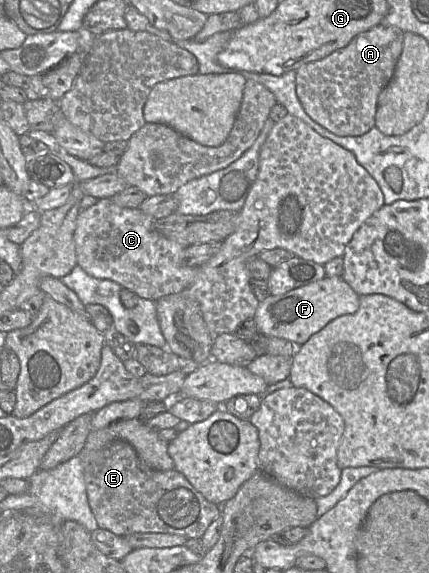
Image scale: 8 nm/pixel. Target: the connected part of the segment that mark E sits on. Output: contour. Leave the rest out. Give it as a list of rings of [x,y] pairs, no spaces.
[[[115,440],[96,453],[83,457],[84,482],[88,503],[98,527],[118,536],[134,533],[168,533],[186,539],[201,538],[209,525],[221,514],[221,506],[208,501],[176,469],[158,471],[142,464],[135,449],[124,440]]]

